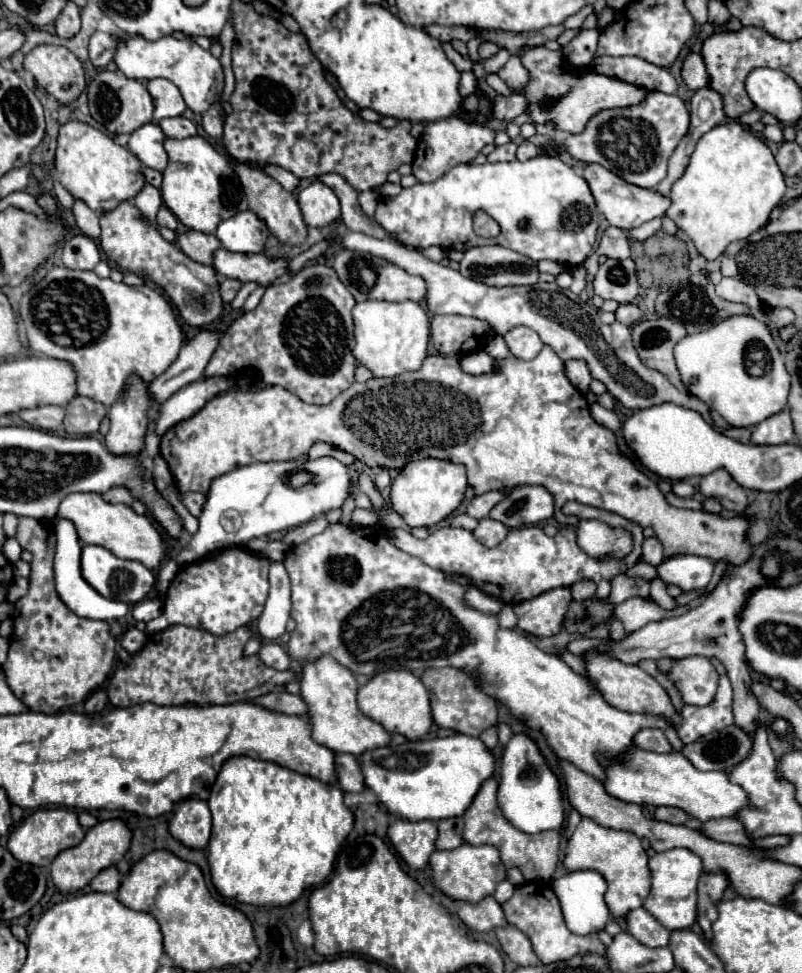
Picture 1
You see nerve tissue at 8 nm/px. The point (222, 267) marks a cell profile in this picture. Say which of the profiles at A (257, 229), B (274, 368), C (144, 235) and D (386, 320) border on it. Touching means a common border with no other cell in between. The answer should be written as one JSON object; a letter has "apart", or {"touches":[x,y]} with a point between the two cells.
{"A":{"touches":[240,252]},"B":{"touches":[275,281]},"C":{"touches":[214,270]},"D":"apart"}

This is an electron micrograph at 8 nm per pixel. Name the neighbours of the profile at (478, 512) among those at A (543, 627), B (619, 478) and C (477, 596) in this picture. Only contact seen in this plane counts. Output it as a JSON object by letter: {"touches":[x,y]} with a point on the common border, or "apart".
{"A":"apart","B":{"touches":[491,490]},"C":"apart"}

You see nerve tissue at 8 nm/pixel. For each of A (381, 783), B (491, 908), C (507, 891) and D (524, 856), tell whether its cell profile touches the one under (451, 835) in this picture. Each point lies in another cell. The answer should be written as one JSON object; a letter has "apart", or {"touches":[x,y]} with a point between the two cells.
{"A":{"touches":[449,817]},"B":"apart","C":"apart","D":{"touches":[462,830]}}

